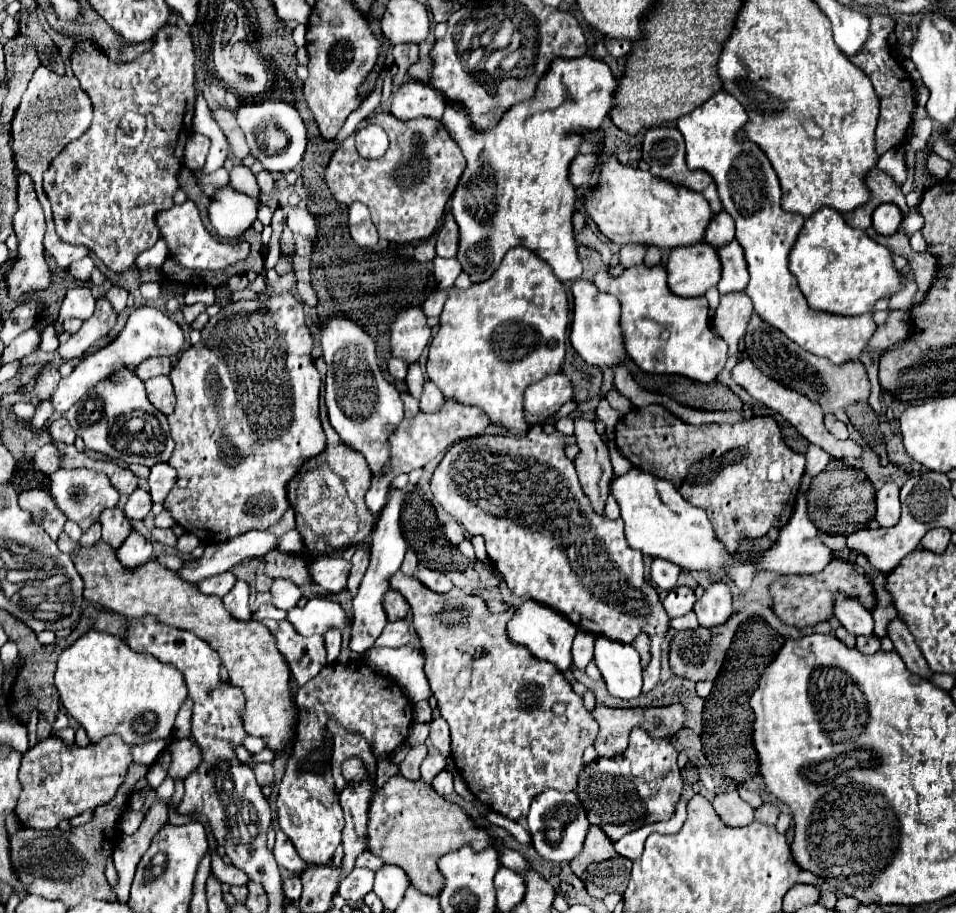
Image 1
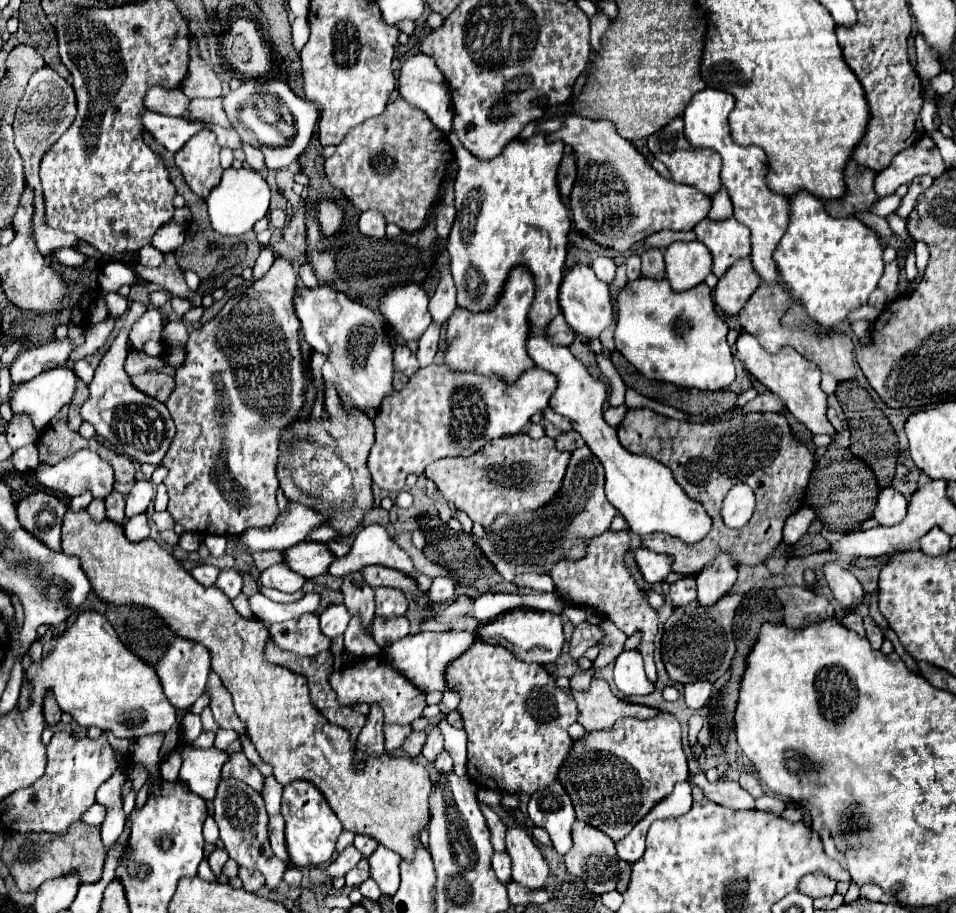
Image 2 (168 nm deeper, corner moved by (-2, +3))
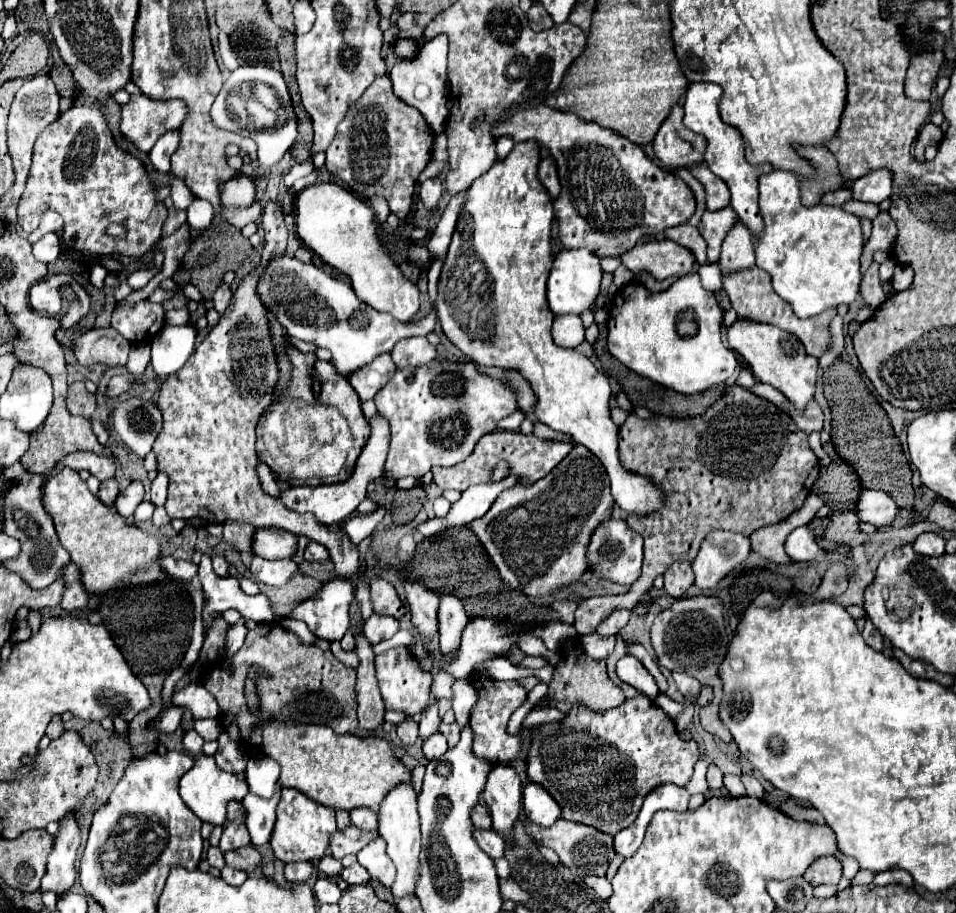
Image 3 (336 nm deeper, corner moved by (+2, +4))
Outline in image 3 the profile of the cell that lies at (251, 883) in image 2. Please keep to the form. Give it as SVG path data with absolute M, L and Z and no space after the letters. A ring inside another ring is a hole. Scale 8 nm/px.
M247 845L237 851L225 853L225 861L227 861L227 867L241 869L247 875L253 875L257 871L257 867L261 865L261 855L257 853L257 849L253 845Z

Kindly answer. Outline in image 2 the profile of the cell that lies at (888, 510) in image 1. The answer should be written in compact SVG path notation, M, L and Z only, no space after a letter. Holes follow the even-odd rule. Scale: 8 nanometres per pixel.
M893 486L881 490L875 510L873 510L873 518L881 524L881 526L893 526L899 524L907 514L907 500L903 494L899 494Z

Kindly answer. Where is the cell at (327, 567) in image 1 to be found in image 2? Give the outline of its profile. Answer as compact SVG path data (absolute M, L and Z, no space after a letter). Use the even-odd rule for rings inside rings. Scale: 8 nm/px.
M307 540L307 542L299 542L299 544L283 550L283 558L291 570L313 580L321 574L327 574L327 566L329 566L329 560L333 558L333 554L329 552L329 548L325 544Z

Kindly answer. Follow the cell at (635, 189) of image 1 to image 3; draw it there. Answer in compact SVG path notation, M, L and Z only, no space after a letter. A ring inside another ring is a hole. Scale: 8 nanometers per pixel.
M547 105L525 109L493 127L493 135L511 135L515 141L535 139L541 147L549 147L561 179L561 195L553 205L559 223L559 239L565 249L585 247L597 257L621 257L643 237L661 235L669 227L683 225L695 213L695 195L681 179L673 177L661 167L655 167L655 163L647 159L639 145L623 139L613 129L603 129L597 123L585 123L573 113L565 113Z

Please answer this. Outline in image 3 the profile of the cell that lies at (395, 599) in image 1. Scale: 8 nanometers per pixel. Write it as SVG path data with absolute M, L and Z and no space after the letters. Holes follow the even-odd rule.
M371 579L369 589L371 589L371 603L373 603L375 613L391 615L391 617L397 617L397 619L405 613L405 605L401 603L395 587L389 581Z

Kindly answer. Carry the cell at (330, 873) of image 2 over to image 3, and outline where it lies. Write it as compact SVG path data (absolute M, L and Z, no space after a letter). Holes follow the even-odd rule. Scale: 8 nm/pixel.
M353 825L347 827L345 831L337 831L331 839L331 855L341 861L345 859L347 855L355 855L357 851L361 851L371 839L377 837L377 831L375 833L363 833L359 829L355 829Z

